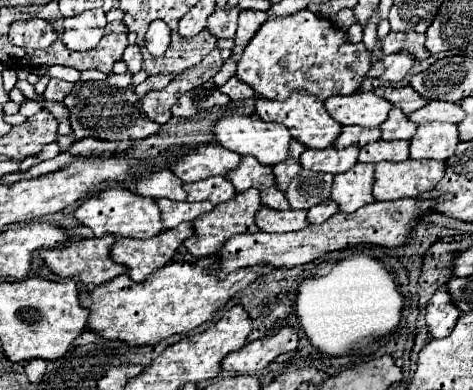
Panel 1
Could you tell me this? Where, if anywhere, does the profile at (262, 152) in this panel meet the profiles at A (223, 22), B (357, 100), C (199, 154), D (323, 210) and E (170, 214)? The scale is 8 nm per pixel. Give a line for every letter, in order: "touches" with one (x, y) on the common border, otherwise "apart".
A: apart
B: apart
C: touches (227, 148)
D: apart
E: apart

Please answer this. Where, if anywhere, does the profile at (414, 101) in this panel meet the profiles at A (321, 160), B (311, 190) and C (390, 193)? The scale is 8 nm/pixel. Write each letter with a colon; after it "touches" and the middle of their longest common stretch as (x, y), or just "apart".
A: apart
B: apart
C: apart

